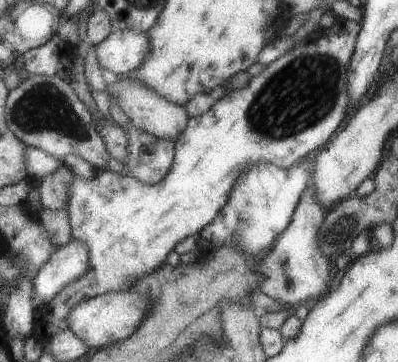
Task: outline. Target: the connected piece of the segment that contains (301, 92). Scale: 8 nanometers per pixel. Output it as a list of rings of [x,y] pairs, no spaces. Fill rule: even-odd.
[[[336,16],[335,18],[336,21],[334,22],[334,25],[331,25],[325,30],[318,29],[317,36],[306,37],[306,39],[302,41],[302,44],[296,43],[291,50],[282,54],[278,59],[266,64],[259,75],[250,76],[248,84],[244,88],[239,90],[229,89],[226,95],[220,98],[206,113],[190,118],[187,121],[187,128],[184,129],[174,142],[172,165],[170,166],[168,173],[159,182],[156,182],[155,184],[143,184],[128,173],[109,172],[107,170],[99,172],[98,176],[90,181],[86,181],[81,177],[73,175],[73,179],[69,185],[66,211],[71,229],[71,237],[76,241],[83,243],[87,249],[86,271],[80,275],[80,277],[74,278],[74,281],[62,286],[62,289],[59,289],[54,294],[54,297],[52,297],[50,302],[39,305],[34,309],[34,313],[32,313],[34,327],[32,327],[30,335],[32,338],[36,339],[36,341],[40,341],[44,346],[44,344],[48,342],[48,339],[57,332],[68,329],[67,316],[77,303],[108,292],[123,292],[130,290],[135,281],[140,280],[141,277],[144,277],[146,274],[155,272],[165,263],[166,256],[174,249],[176,243],[182,241],[185,237],[190,237],[191,235],[194,236],[216,217],[218,210],[222,209],[222,206],[226,203],[228,192],[230,191],[236,176],[246,166],[256,162],[268,162],[281,167],[282,169],[288,169],[298,160],[302,160],[304,157],[313,156],[315,152],[325,147],[328,139],[330,139],[330,135],[332,135],[333,131],[336,131],[336,128],[340,125],[340,121],[342,121],[346,115],[345,111],[347,110],[348,98],[345,90],[345,85],[347,84],[345,77],[348,62],[351,58],[358,32],[360,31],[360,24],[358,22],[348,21],[342,19],[340,16]]]

